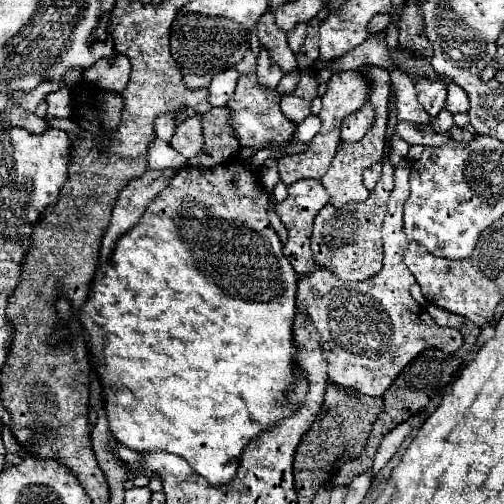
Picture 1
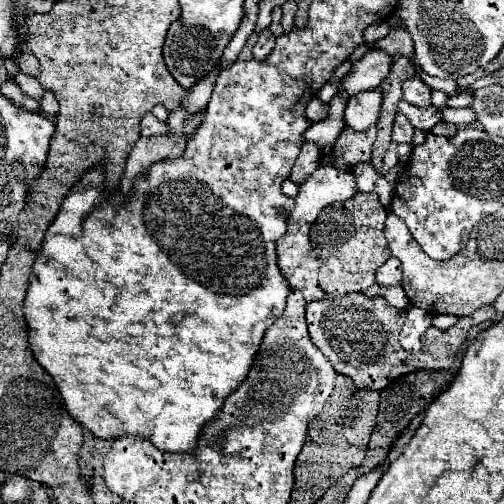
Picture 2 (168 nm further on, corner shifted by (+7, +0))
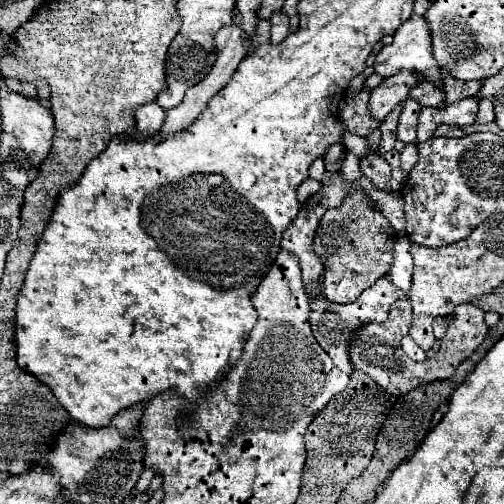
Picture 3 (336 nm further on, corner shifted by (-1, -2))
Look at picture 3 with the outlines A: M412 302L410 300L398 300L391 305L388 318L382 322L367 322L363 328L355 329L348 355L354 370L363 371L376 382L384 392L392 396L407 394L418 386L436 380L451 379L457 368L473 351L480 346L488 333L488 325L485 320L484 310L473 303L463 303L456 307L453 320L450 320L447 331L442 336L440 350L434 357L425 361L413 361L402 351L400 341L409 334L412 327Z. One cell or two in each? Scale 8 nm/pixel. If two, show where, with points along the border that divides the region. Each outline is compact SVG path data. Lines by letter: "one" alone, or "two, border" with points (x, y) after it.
A: one

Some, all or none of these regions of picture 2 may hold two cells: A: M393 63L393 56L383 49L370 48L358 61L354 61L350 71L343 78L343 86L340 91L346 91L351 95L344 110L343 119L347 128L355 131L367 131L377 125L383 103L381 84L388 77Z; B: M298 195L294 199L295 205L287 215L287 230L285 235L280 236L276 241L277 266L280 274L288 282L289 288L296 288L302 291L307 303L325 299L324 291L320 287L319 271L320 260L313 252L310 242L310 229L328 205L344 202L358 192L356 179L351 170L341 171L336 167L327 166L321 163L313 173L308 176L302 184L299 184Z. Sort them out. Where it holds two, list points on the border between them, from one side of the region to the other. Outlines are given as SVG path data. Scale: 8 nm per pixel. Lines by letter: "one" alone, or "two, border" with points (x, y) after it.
A: two, border (379, 87), (360, 90), (351, 96)
B: one

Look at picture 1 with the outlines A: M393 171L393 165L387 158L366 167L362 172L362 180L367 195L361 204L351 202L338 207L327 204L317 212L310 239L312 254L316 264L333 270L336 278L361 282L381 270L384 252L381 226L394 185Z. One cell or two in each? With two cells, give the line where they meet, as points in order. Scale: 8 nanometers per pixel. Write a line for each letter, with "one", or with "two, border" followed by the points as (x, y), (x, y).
A: two, border (382, 162), (380, 177), (374, 187), (367, 192)

